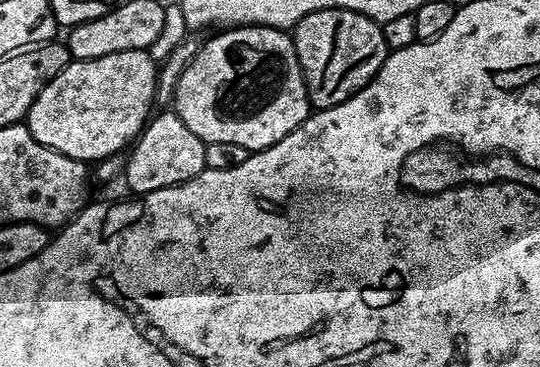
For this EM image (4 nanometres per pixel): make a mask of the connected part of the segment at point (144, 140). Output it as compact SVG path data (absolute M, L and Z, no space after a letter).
M174 111L158 113L140 130L139 137L136 138L126 157L122 181L125 181L136 195L181 185L194 179L205 169L206 142L198 135L194 135L194 131L190 131L190 127L186 127L186 123L182 123L182 119Z

